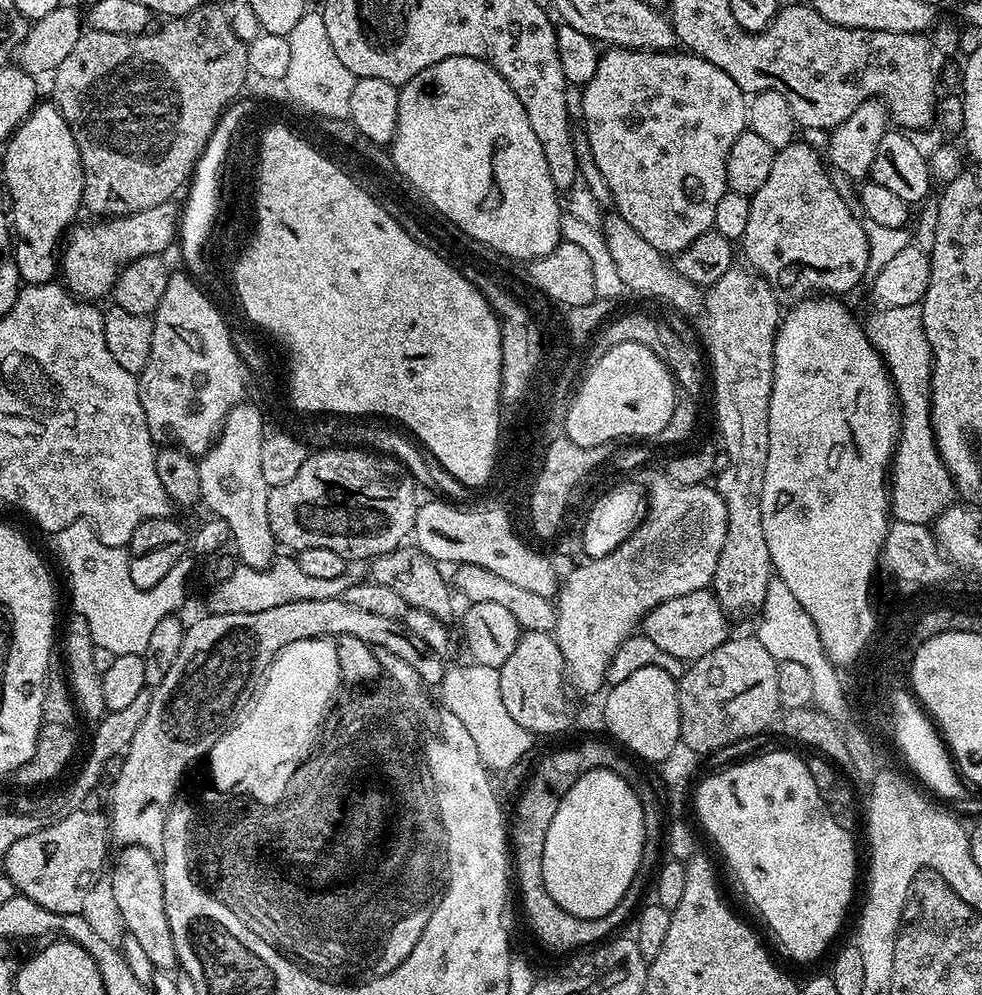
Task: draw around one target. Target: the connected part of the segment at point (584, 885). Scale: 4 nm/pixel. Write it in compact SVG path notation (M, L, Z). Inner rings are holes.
M605 768L590 770L586 774L582 774L582 778L578 778L578 782L574 782L574 786L570 786L570 790L566 790L559 797L554 822L550 822L550 830L546 830L546 854L542 854L542 878L546 890L550 890L550 898L554 898L554 902L558 902L558 906L562 906L562 910L566 910L578 918L593 920L610 914L610 910L614 910L614 906L618 906L618 902L626 894L626 890L632 885L634 878L640 871L644 841L644 811L640 805L640 799L634 794L631 784L620 777L617 772L611 772Z

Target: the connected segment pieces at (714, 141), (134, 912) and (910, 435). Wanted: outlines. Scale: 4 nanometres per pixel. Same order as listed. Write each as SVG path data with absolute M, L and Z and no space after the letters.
M617 48L607 49L608 53L600 56L598 66L594 70L594 78L590 78L588 84L583 85L580 96L580 112L584 115L584 127L582 133L590 144L590 151L594 156L595 165L601 171L602 178L608 187L611 203L616 204L615 211L626 223L634 226L650 246L654 246L659 252L675 254L684 248L689 248L704 232L713 231L714 212L718 210L718 202L722 194L728 191L726 182L726 158L730 154L730 146L734 146L734 138L738 138L746 131L748 126L748 102L749 97L740 89L738 82L726 74L714 62L706 62L706 58L695 55L687 50L665 50L663 52L649 52L642 48Z
M125 847L124 852L116 860L116 873L110 876L114 896L118 900L118 910L124 920L127 935L138 938L146 958L159 971L172 972L177 967L176 950L170 922L166 916L166 902L164 901L164 873L162 864L153 853L145 848Z
M919 304L880 308L877 313L877 316L866 320L868 339L880 351L884 363L888 365L888 373L891 374L892 382L896 385L896 395L902 409L900 435L890 465L890 512L896 520L902 522L931 525L954 500L952 475L940 458L940 452L936 449L936 439L932 433L932 347L924 333Z

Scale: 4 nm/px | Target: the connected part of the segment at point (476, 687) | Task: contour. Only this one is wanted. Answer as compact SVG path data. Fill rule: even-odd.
M469 663L465 672L445 671L442 683L442 704L449 712L466 726L484 767L496 774L503 774L508 768L516 768L520 759L532 748L533 733L527 732L510 713L502 702L500 689L500 669L487 668L481 664Z

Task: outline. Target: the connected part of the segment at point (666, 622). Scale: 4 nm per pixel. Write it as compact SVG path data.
M711 591L682 594L682 598L670 598L648 613L642 621L643 635L655 642L666 654L691 662L710 654L723 640L729 639L726 609Z

